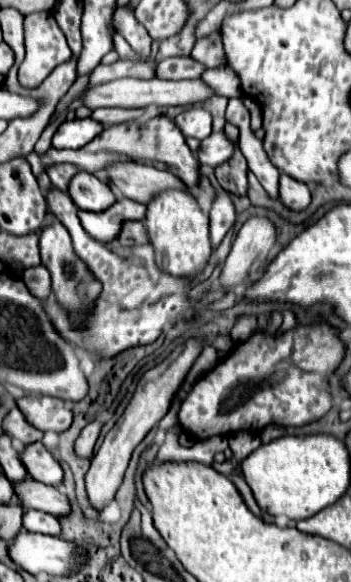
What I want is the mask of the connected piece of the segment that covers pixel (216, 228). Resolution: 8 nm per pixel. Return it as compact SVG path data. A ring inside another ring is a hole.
M203 168L207 174L209 174L209 178L211 178L211 182L213 182L213 186L215 186L215 190L217 190L217 198L215 198L215 202L213 202L213 206L211 206L211 212L209 212L209 238L211 238L211 244L213 244L213 250L221 244L221 240L225 238L225 234L229 232L229 228L235 224L235 218L237 218L237 214L235 214L235 208L233 208L233 202L231 202L231 198L227 196L227 192L217 184L217 180L215 180L215 176L213 176L213 168Z

